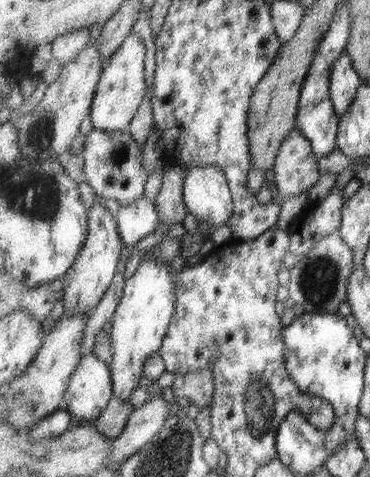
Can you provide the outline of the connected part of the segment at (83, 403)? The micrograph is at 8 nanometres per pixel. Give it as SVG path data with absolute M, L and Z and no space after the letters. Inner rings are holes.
M93 353L82 357L65 395L64 409L91 423L108 407L114 397L112 370Z

